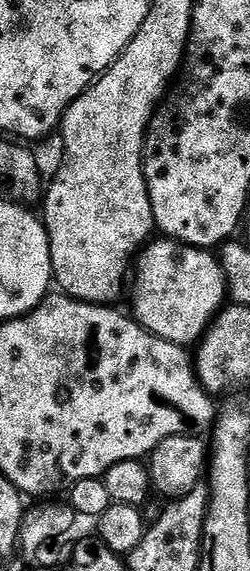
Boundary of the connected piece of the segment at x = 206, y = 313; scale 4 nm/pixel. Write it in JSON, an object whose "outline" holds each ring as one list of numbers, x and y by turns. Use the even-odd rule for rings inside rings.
{"outline":[[155,239,142,250,134,266,129,301,130,297,131,305,135,308,133,316,144,329,169,343,191,347,203,338,219,310,224,308,228,300,227,280,223,277,223,266,214,252,198,249,196,245,185,245,181,241]]}

